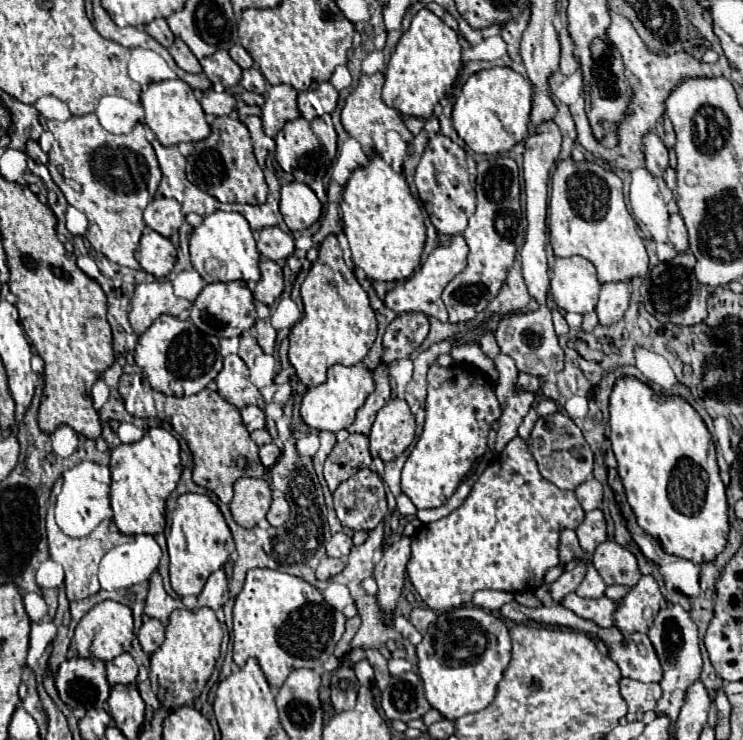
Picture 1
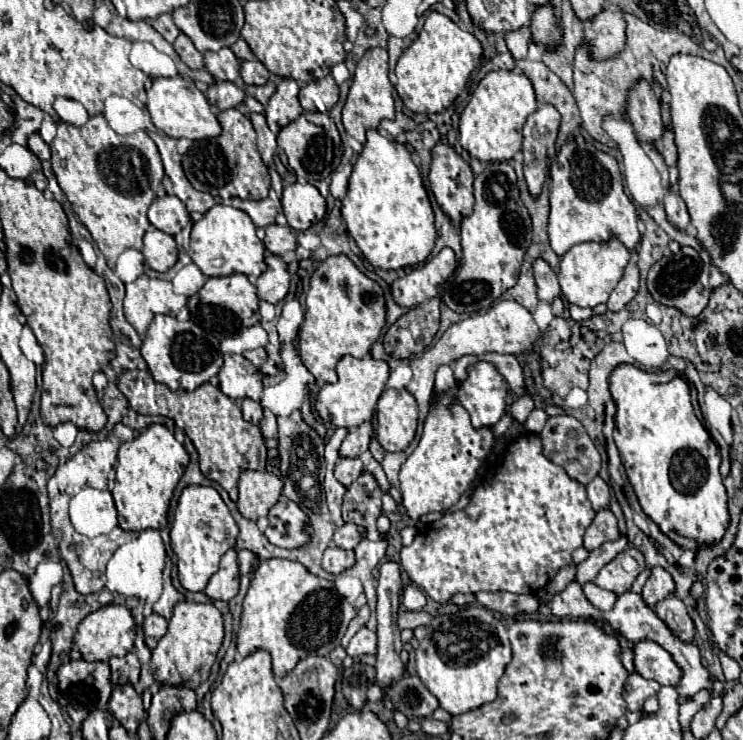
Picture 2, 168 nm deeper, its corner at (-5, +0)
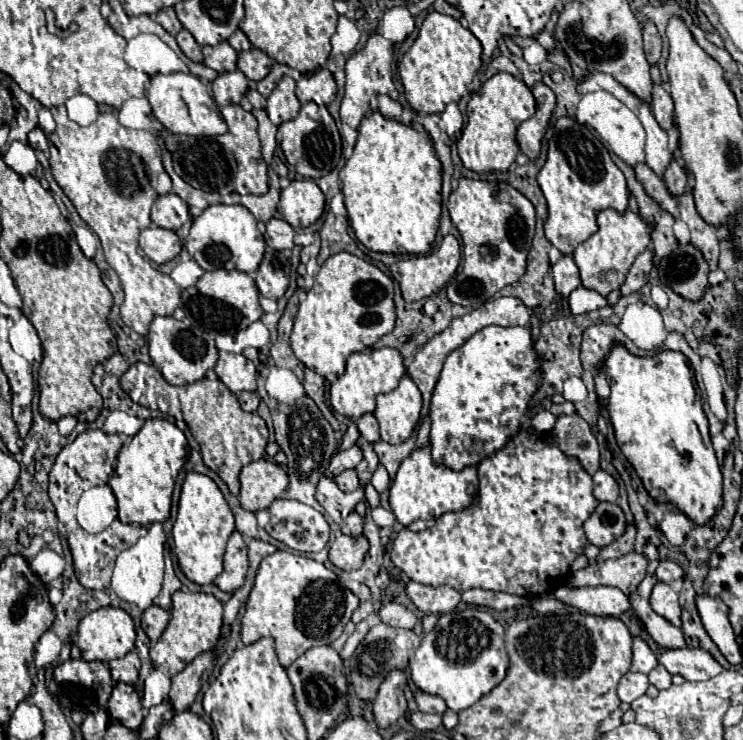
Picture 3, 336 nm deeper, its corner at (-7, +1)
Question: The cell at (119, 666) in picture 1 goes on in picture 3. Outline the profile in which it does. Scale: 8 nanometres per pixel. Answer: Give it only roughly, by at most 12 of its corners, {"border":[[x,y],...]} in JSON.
{"border":[[136,652],[110,660],[114,682],[136,684],[140,660]]}

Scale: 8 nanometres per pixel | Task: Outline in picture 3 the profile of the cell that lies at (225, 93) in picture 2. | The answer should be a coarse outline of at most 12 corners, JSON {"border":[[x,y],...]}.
{"border":[[240,70],[218,74],[212,96],[220,106],[238,104],[248,90]]}

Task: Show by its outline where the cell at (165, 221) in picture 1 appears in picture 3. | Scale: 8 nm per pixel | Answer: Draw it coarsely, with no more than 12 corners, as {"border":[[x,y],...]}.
{"border":[[174,192],[152,206],[152,222],[178,230],[190,220],[188,206]]}

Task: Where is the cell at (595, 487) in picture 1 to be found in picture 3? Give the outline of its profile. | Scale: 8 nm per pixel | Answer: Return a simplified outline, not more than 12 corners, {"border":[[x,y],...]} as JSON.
{"border":[[602,468],[594,478],[594,496],[616,502],[616,480]]}

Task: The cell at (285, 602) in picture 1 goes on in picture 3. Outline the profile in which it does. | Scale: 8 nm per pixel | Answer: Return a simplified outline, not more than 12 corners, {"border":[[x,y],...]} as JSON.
{"border":[[260,562],[242,642],[288,668],[332,644],[358,598],[324,564]]}

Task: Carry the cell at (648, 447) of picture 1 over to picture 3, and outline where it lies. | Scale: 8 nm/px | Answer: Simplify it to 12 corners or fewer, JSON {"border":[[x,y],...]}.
{"border":[[688,358],[604,368],[618,446],[656,502],[706,520],[722,474],[688,414]]}

